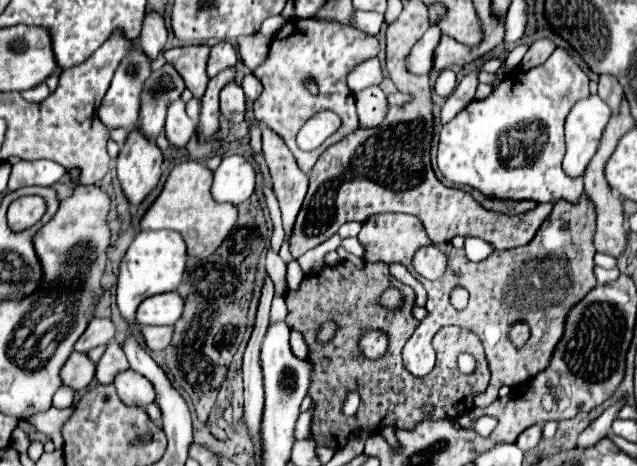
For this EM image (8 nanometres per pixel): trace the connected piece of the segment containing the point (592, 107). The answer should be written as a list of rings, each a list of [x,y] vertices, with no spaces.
[[[589,94],[571,108],[565,122],[567,154],[563,158],[563,170],[569,176],[581,176],[587,162],[593,158],[601,132],[611,116],[611,108],[597,96]]]

